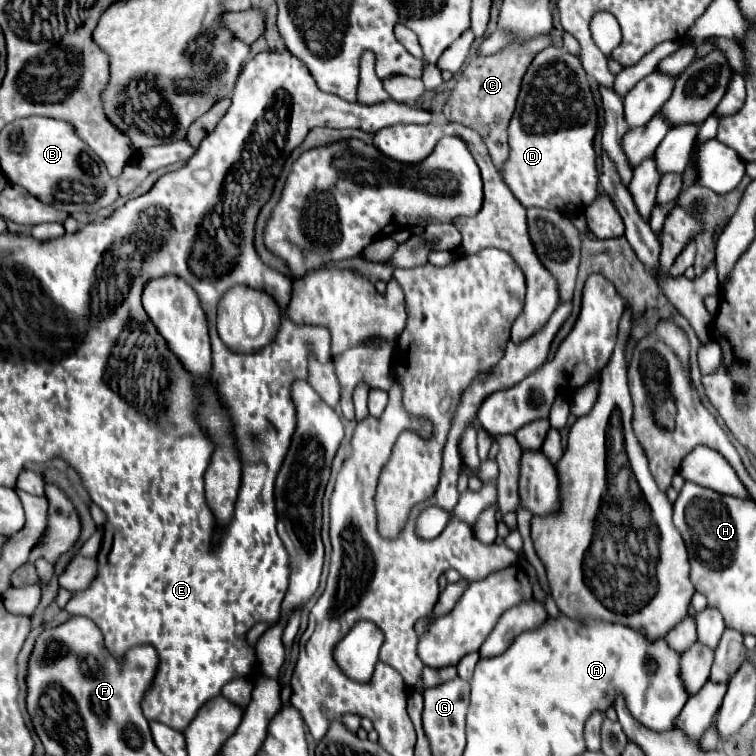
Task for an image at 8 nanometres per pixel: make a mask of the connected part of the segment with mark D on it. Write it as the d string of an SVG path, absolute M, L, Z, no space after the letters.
M550 46L542 50L530 64L522 82L518 106L508 128L510 156L502 166L502 180L508 184L508 188L518 198L518 202L522 202L524 208L546 208L566 212L566 206L574 204L582 212L598 196L598 168L594 152L596 130L598 108L582 62L564 48Z

